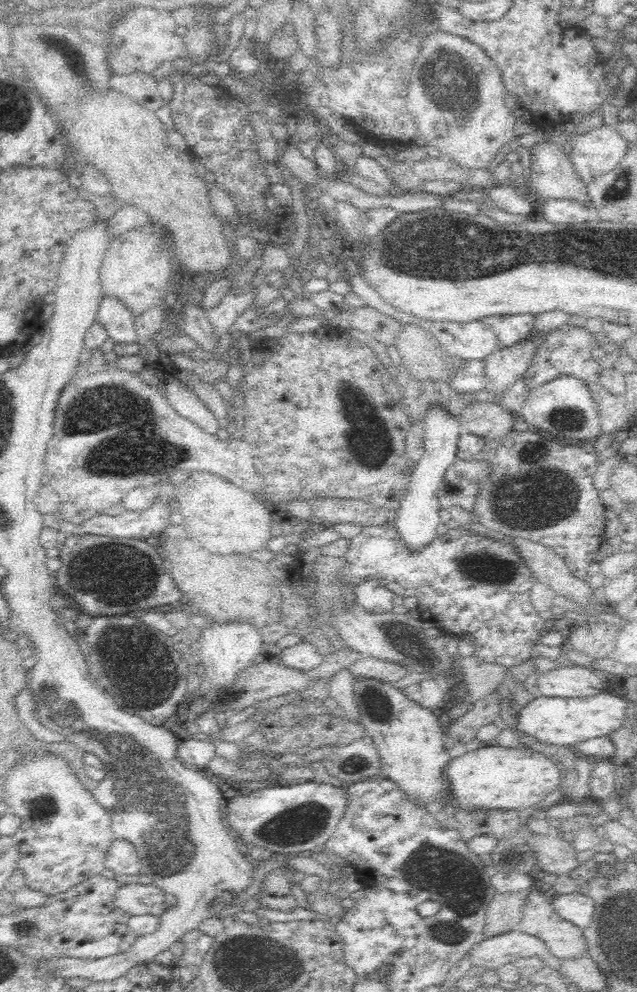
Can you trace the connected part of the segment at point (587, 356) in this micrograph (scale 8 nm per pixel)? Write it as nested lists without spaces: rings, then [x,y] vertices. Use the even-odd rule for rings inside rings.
[[[563,324],[560,328],[542,334],[538,340],[538,350],[524,373],[525,385],[530,389],[542,386],[560,376],[574,376],[584,382],[598,380],[598,363],[592,359],[592,351],[597,348],[597,340],[585,327]]]

